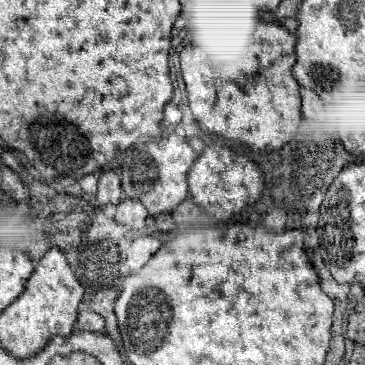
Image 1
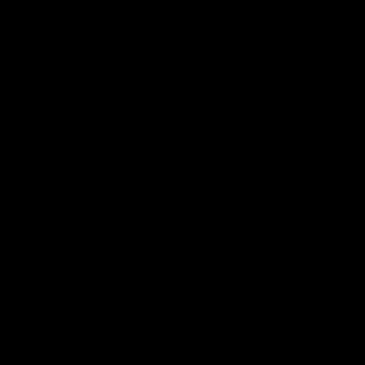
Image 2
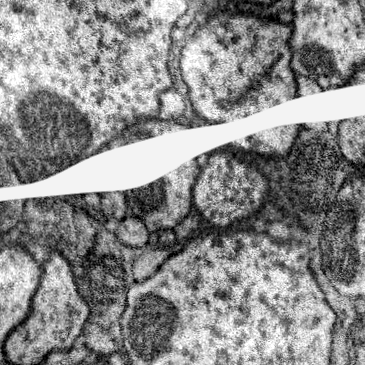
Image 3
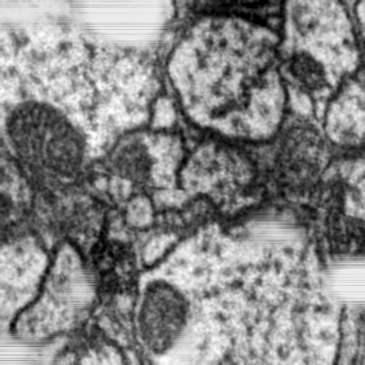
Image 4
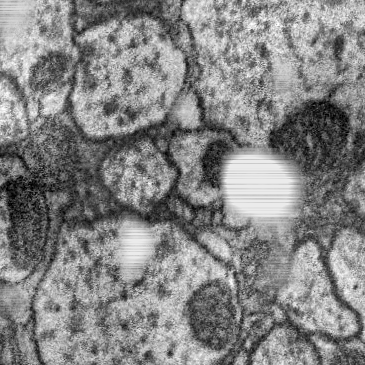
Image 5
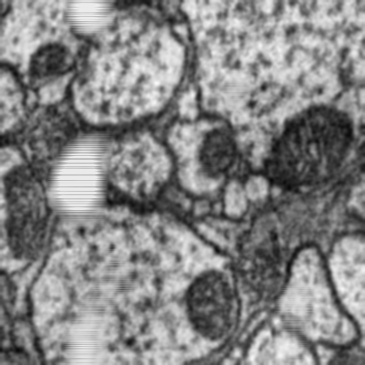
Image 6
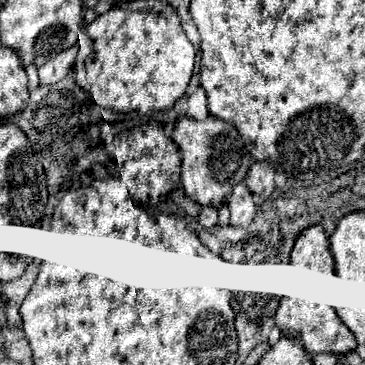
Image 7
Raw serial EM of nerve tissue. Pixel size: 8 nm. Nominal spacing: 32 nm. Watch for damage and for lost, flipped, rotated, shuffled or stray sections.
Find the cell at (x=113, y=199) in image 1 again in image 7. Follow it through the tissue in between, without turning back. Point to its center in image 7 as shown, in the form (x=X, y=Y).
(x=259, y=179)

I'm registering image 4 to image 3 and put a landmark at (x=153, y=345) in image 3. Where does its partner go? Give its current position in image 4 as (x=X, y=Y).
(x=163, y=339)

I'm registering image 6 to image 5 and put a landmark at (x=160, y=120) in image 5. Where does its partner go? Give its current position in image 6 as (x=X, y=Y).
(x=159, y=111)

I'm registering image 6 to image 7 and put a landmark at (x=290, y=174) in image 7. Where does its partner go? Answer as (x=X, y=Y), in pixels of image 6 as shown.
(x=285, y=184)

